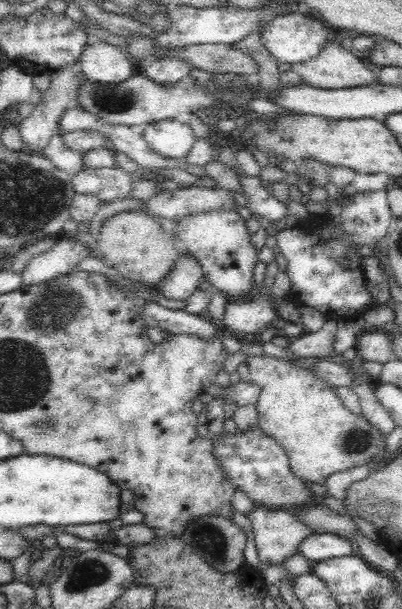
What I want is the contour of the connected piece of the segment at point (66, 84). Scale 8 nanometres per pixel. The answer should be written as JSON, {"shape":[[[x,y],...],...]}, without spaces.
{"shape":[[[69,65],[69,67],[57,69],[57,71],[51,73],[51,77],[50,88],[45,93],[43,101],[39,101],[36,104],[35,111],[17,124],[21,142],[23,142],[27,153],[43,154],[52,137],[59,133],[58,121],[60,115],[66,109],[77,106],[76,91],[78,90],[78,81],[83,79],[82,70],[78,69],[77,65]]]}

